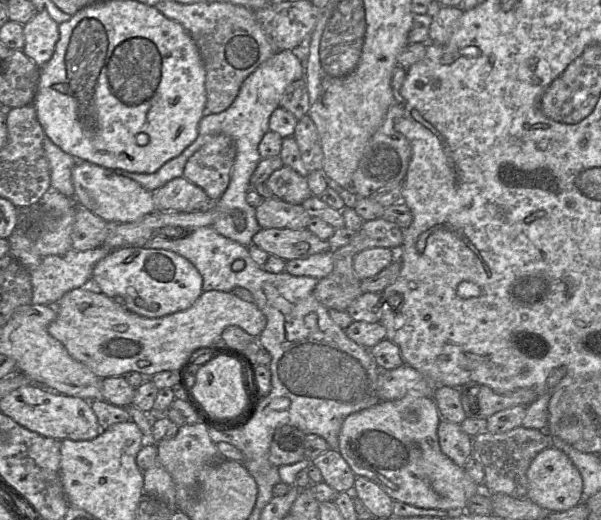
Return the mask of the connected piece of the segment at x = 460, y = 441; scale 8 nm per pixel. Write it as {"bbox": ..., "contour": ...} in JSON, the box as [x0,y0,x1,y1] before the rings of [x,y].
{"bbox":[438,420,473,467],"contour":[[[441,420],[438,426],[441,450],[458,466],[463,467],[473,453],[473,437],[460,424]]]}

